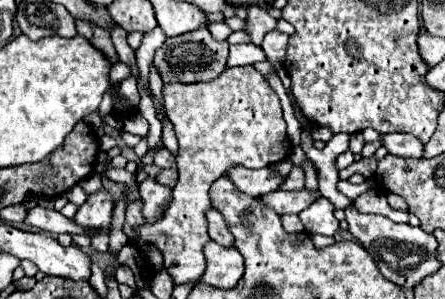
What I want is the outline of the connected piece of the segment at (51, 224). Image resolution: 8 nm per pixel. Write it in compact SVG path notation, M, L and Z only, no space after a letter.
M33 206L27 210L25 214L25 220L23 224L27 226L35 226L39 230L45 230L45 232L51 232L51 234L85 234L85 236L91 236L93 230L85 230L81 226L77 226L73 220L65 218L61 212L57 210L49 210L49 208L43 208L43 206Z

